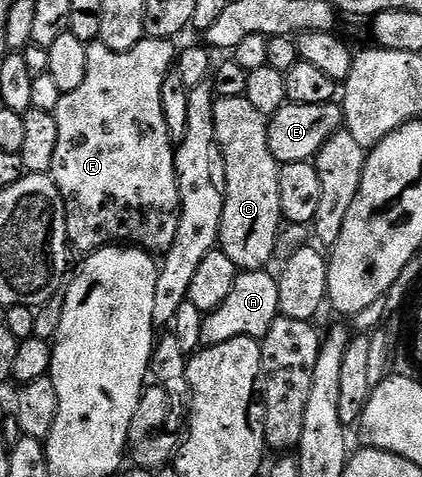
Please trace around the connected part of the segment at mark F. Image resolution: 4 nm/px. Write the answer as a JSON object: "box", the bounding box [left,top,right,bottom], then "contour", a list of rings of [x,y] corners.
{"box":[49,37,180,253],"contour":[[[144,37],[128,51],[114,51],[98,41],[88,43],[85,53],[85,81],[81,81],[77,89],[62,92],[59,96],[53,112],[57,121],[57,149],[53,152],[53,165],[49,174],[51,180],[59,186],[59,195],[63,199],[63,213],[67,216],[67,242],[74,250],[76,247],[77,250],[83,251],[82,253],[90,253],[112,245],[130,245],[148,253],[165,253],[173,245],[173,237],[177,237],[180,206],[179,186],[175,180],[175,147],[162,109],[162,86],[173,71],[173,64],[177,58],[175,45],[169,39],[150,37]]]}

